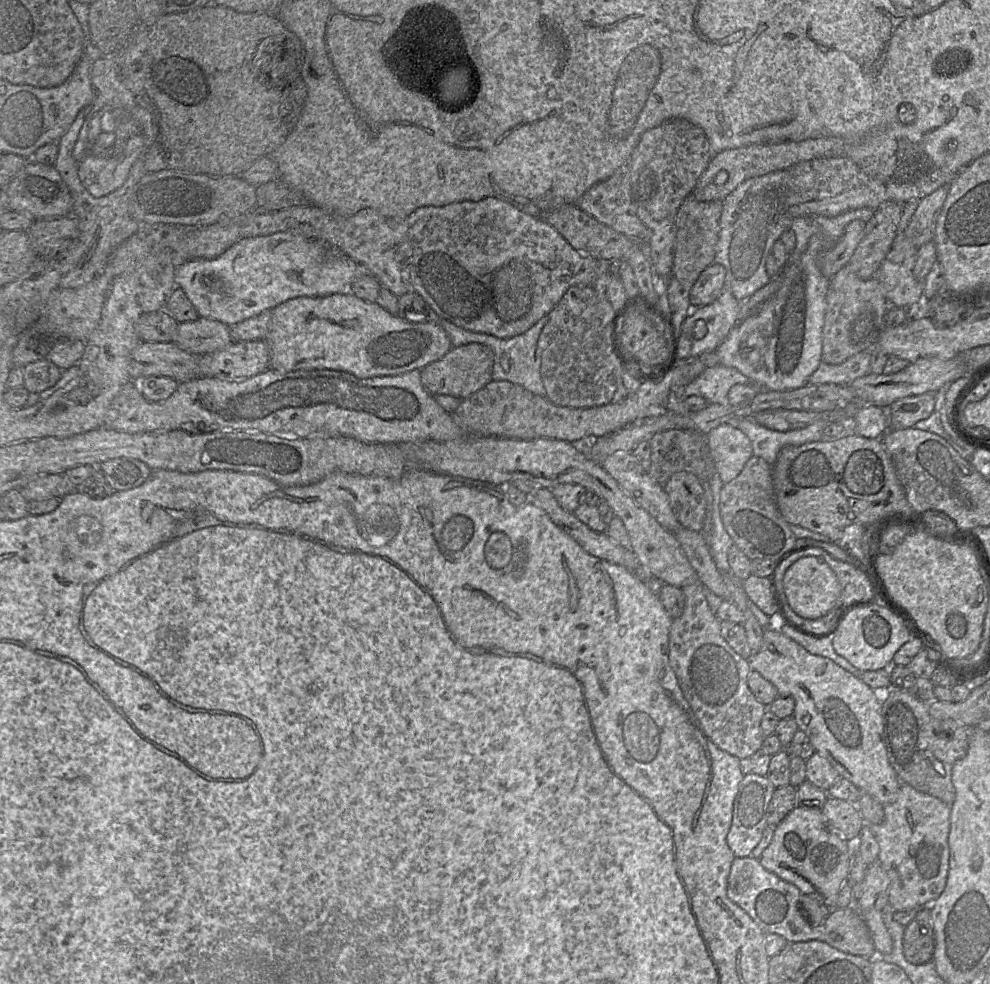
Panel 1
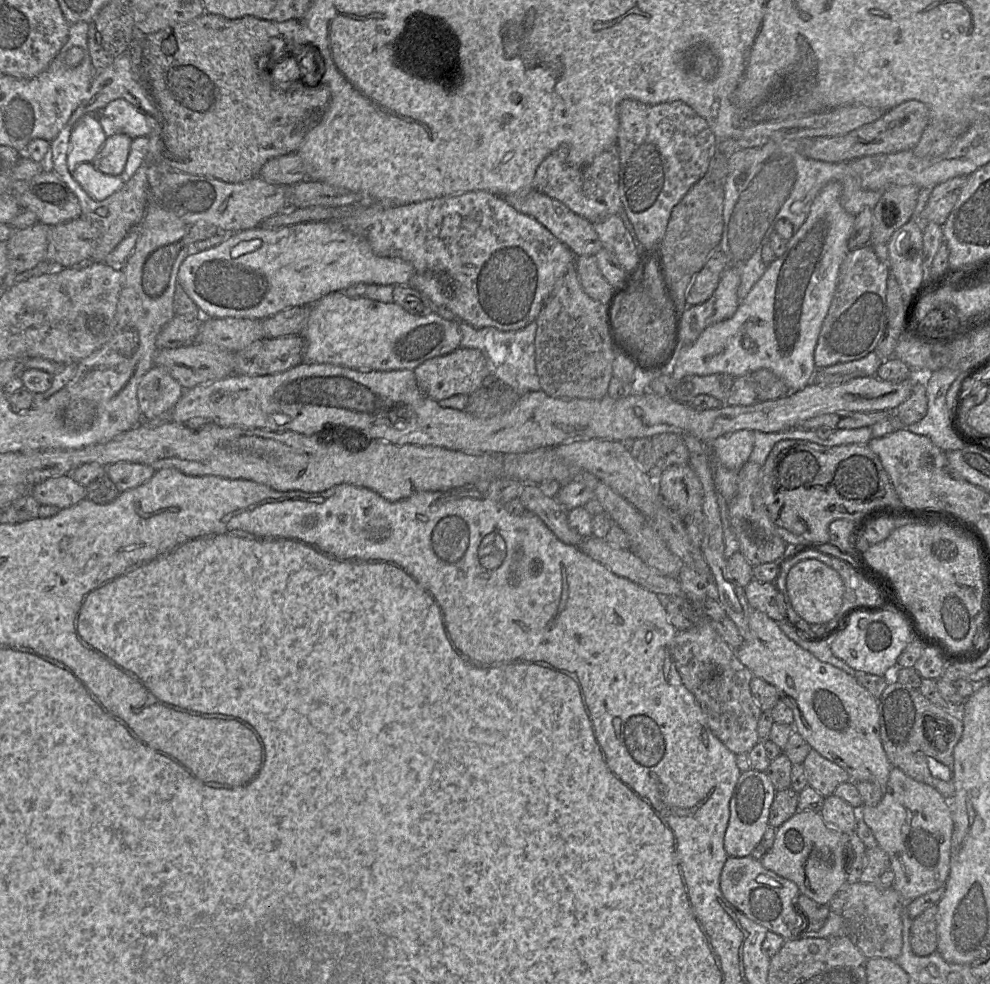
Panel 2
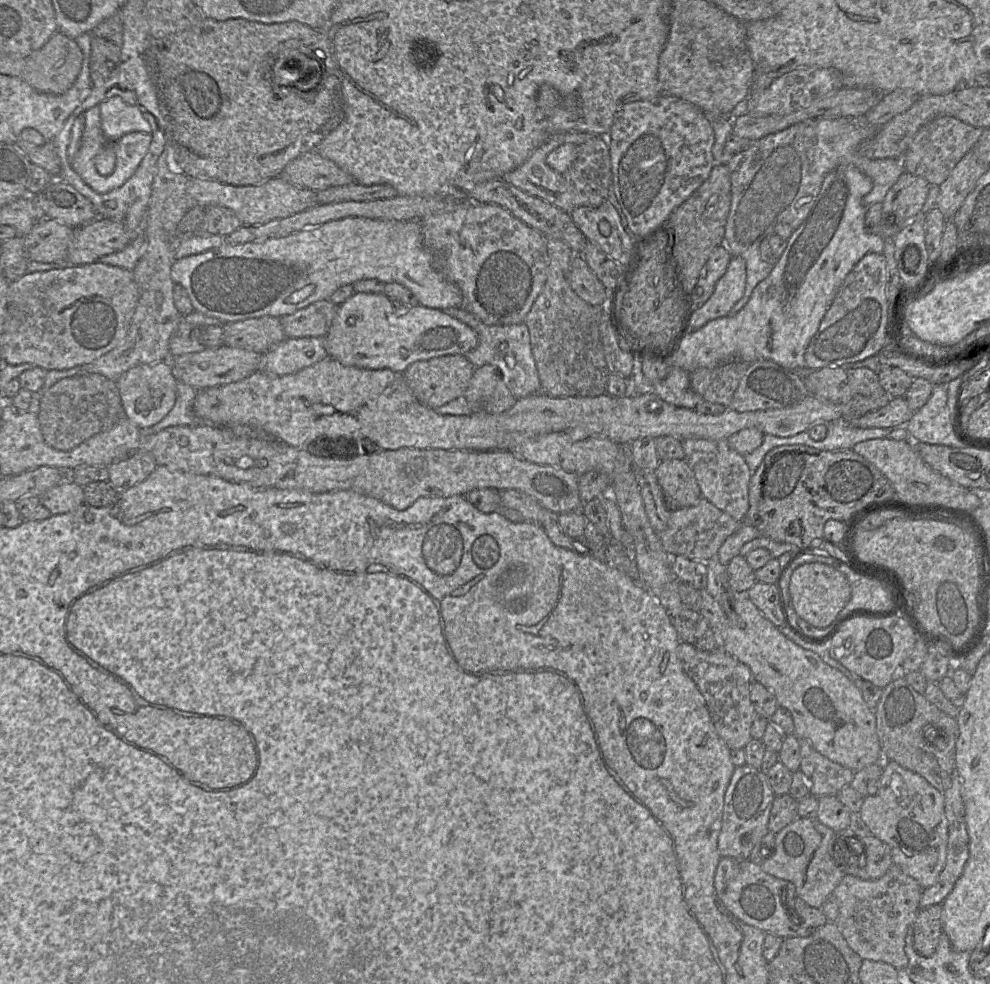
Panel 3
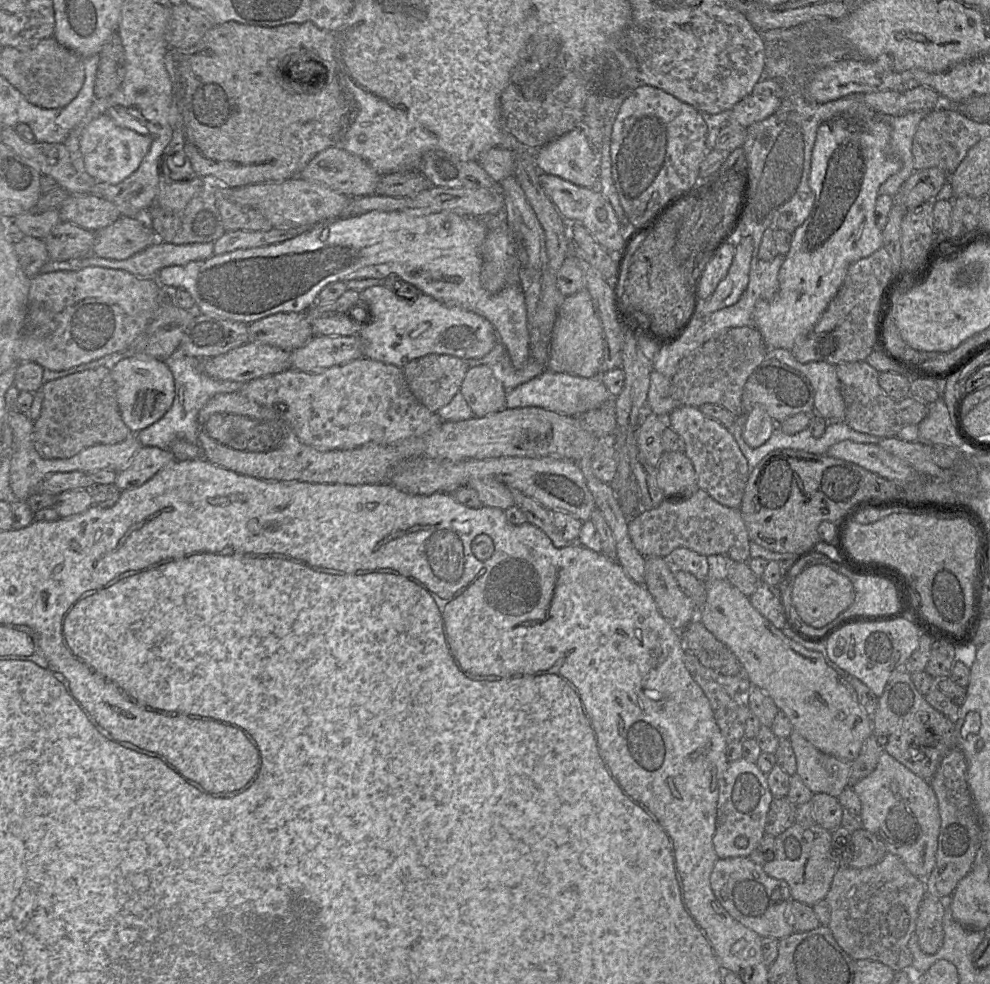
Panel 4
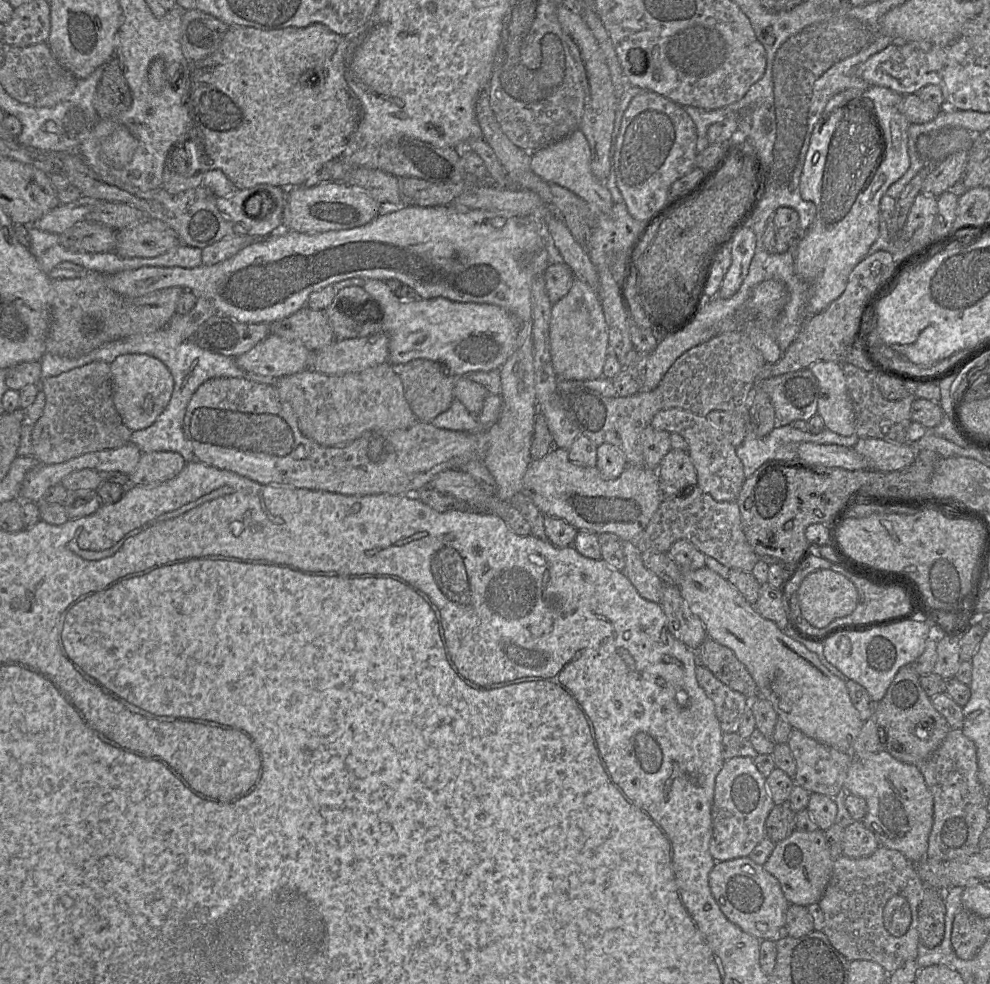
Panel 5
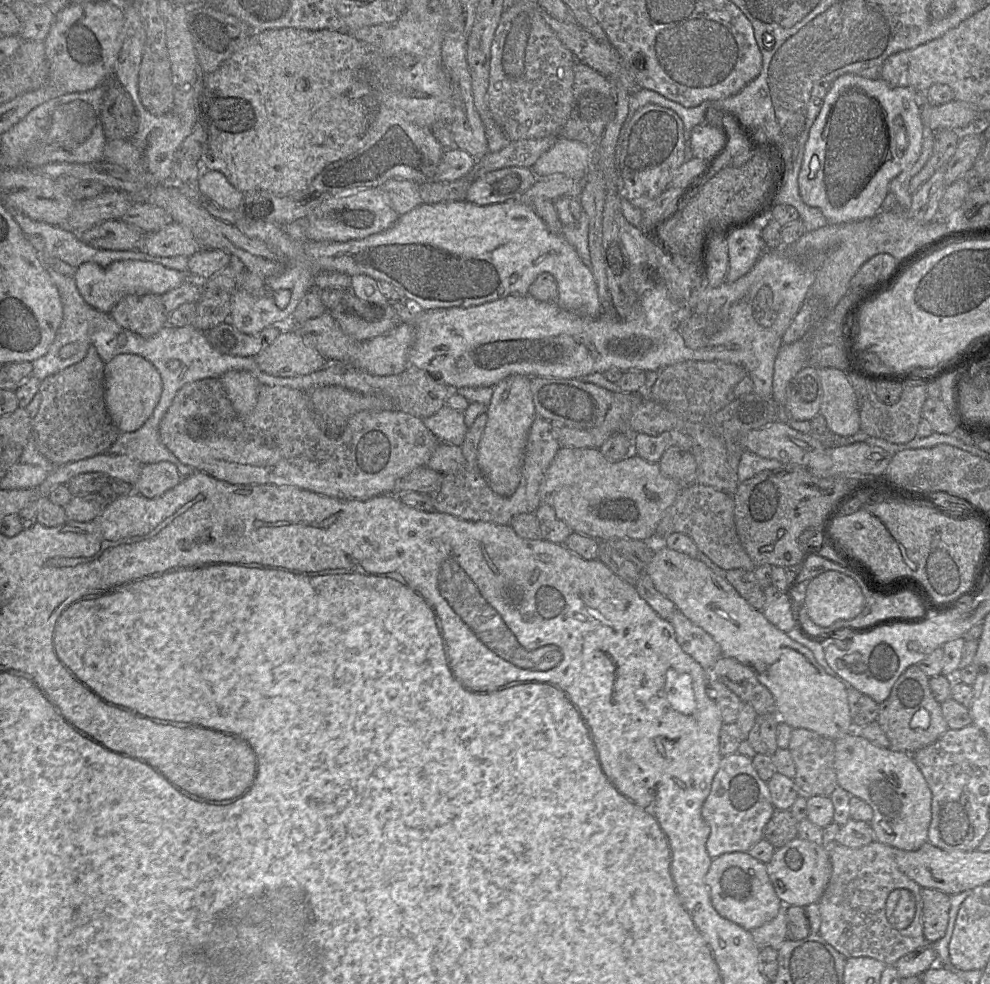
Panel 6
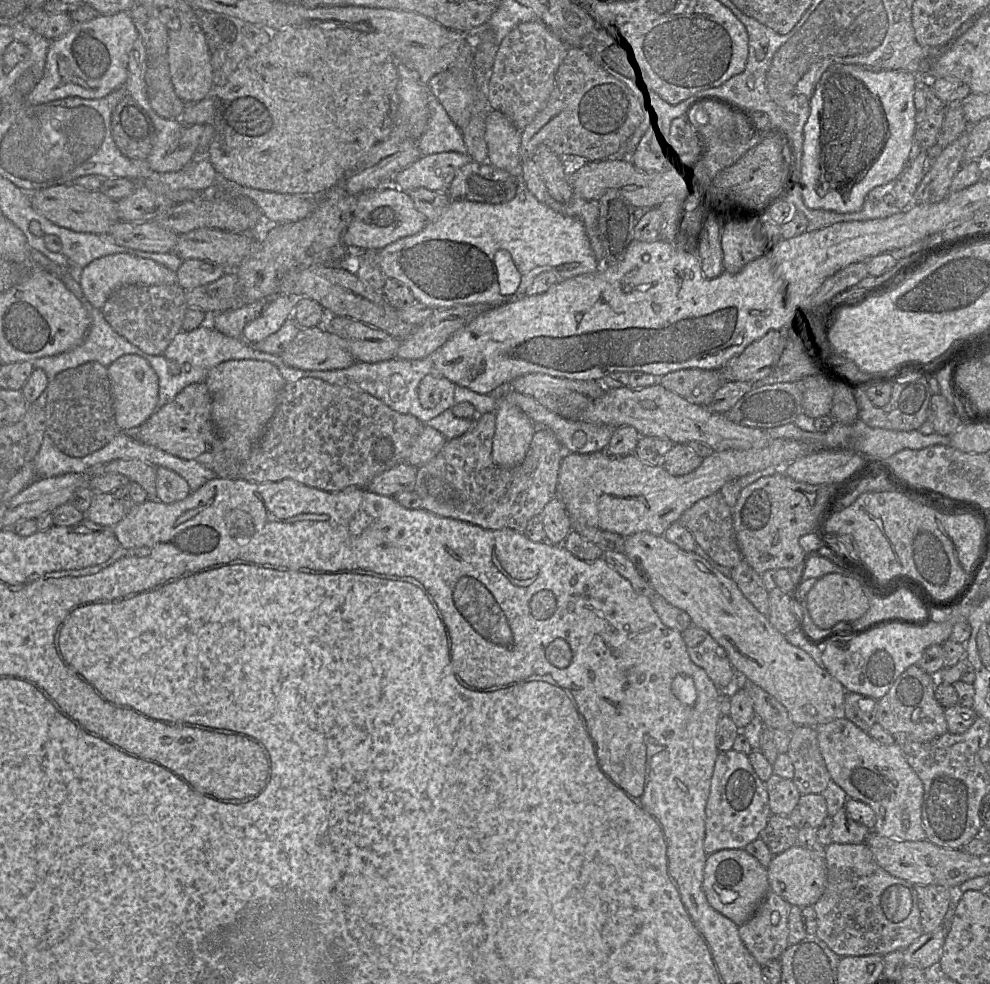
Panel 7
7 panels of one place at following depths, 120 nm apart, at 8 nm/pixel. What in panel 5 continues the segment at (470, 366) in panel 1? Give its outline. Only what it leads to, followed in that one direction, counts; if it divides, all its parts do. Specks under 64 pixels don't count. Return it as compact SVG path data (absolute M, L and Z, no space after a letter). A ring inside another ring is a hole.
M415 359L398 367L397 371L405 398L418 421L431 422L447 410L454 400L453 390L460 377L450 374L443 364L427 359Z

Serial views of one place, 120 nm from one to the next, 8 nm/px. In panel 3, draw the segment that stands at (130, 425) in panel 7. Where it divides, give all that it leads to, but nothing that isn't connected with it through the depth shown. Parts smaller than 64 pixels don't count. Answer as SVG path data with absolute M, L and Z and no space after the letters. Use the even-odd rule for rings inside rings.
M170 360L137 365L123 373L116 383L126 417L141 430L161 421L176 401L177 379Z

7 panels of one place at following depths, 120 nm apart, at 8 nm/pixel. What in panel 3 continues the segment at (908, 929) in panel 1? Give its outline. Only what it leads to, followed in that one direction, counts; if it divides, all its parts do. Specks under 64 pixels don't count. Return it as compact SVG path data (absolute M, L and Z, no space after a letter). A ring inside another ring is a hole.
M941 904L919 909L913 924L913 946L920 956L930 957L935 952L943 932L941 914Z

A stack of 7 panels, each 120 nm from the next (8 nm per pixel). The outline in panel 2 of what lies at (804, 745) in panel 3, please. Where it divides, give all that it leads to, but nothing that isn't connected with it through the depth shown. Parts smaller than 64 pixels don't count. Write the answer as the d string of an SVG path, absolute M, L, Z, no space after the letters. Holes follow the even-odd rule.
M814 749L808 753L803 767L808 785L823 797L832 795L840 784L850 781L844 769L822 757Z

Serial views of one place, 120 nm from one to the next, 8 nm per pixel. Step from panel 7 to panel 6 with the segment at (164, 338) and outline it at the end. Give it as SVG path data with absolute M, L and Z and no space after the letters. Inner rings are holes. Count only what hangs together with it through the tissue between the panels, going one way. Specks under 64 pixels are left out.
M130 294L123 297L109 312L122 328L142 337L150 337L168 325L168 315L161 295Z

